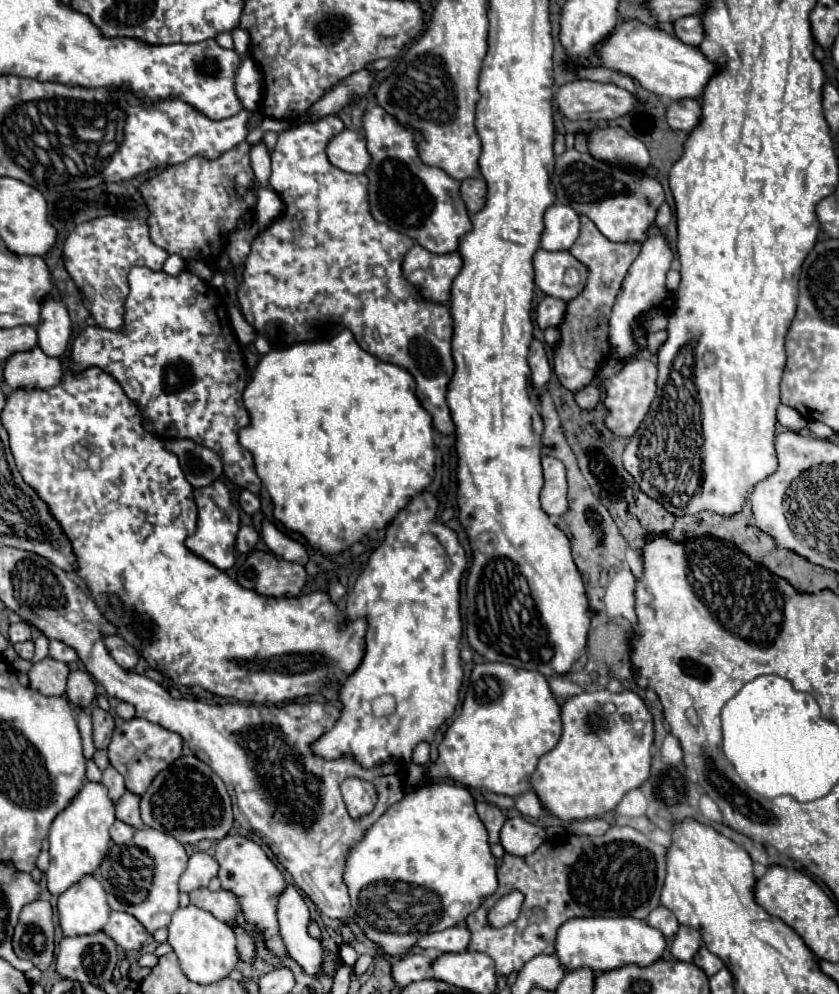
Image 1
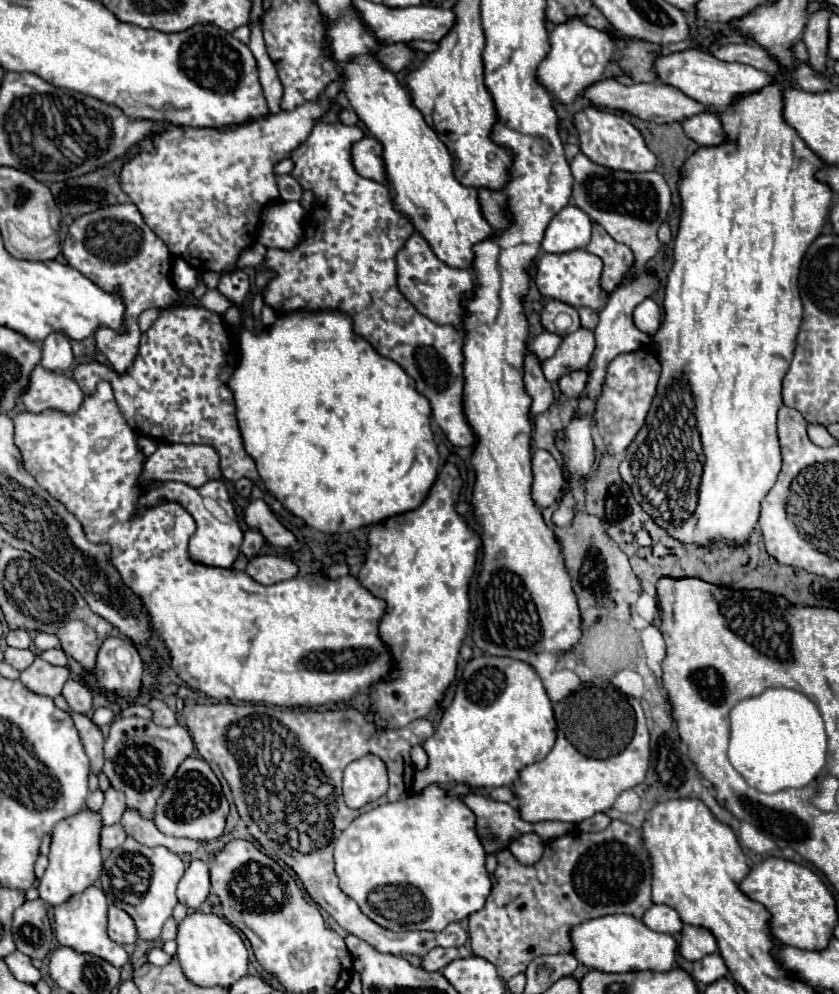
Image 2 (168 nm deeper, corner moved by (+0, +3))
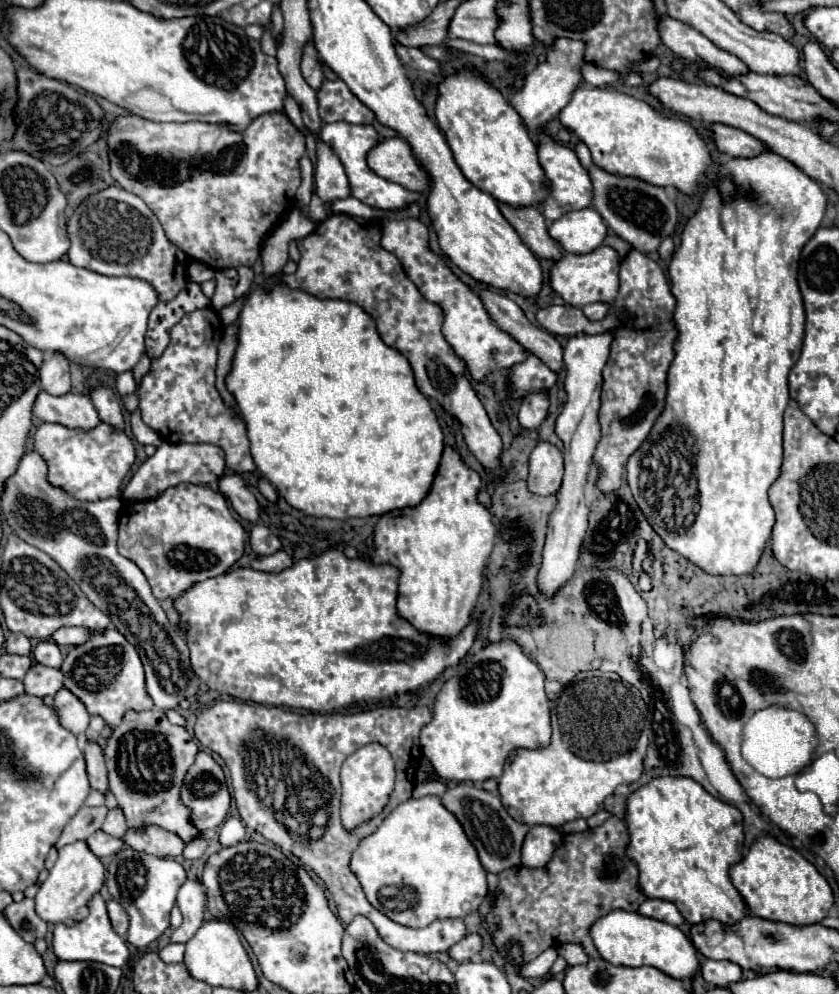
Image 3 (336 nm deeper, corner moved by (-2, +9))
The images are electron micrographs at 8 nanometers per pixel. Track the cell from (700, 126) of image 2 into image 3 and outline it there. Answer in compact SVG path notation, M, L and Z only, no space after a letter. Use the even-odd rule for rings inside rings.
M708 125L712 139L716 143L716 149L730 155L730 157L754 157L760 151L764 151L764 143L760 143L756 137L730 127L730 125Z

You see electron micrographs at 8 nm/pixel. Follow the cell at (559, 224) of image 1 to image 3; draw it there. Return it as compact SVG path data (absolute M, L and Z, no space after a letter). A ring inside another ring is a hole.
M576 209L564 213L548 227L550 237L566 253L590 253L602 245L608 229L596 209Z

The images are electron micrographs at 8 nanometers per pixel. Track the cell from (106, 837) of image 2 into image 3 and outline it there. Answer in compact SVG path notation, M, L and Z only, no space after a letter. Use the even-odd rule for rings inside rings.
M104 831L92 833L92 837L88 837L86 843L88 843L88 847L92 849L92 853L98 855L98 857L106 857L106 855L118 853L118 851L122 849L122 845L124 845L122 839L118 839L118 837L108 837L108 833L104 833Z

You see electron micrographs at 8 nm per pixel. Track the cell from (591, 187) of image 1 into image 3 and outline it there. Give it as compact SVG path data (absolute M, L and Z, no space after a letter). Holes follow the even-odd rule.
M596 165L588 167L590 181L594 187L592 207L602 215L606 225L624 241L628 241L640 253L652 253L658 249L660 241L674 233L678 223L676 205L668 199L666 191L658 185L648 185L636 177L620 177L616 173L608 173Z

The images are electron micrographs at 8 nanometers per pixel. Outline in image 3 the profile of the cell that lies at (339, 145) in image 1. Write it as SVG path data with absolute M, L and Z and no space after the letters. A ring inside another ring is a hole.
M400 137L382 139L378 145L374 145L368 151L368 167L392 181L398 183L410 191L426 191L428 189L428 177L422 171L422 167L416 163L408 143Z

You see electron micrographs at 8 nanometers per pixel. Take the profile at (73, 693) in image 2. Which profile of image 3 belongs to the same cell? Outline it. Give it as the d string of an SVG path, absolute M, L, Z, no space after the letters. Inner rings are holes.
M60 689L54 695L54 707L60 715L60 723L72 731L74 735L80 735L86 731L88 721L90 721L90 713L88 709L84 709L84 703L68 689Z

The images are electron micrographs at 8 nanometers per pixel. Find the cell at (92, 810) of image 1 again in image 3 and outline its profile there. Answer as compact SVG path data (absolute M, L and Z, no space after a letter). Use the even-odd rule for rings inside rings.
M74 841L58 849L58 859L54 867L48 873L48 879L42 883L42 887L36 893L36 913L46 923L74 923L78 919L84 919L88 915L86 901L100 891L104 883L104 865L102 861L88 849L86 841Z

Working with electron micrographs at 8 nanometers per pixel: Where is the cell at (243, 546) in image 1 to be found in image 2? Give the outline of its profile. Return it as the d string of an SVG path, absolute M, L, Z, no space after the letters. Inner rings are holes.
M250 529L250 531L246 531L246 533L244 533L242 553L244 553L248 559L256 557L256 555L260 553L262 545L264 545L264 537L262 537L262 533L260 533L260 531L254 531L254 529Z

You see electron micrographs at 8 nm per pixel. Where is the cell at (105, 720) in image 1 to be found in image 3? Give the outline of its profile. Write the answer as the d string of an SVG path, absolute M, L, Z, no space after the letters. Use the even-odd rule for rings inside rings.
M86 741L84 755L86 755L86 771L88 771L90 787L104 793L108 789L108 777L106 777L102 747L96 741Z

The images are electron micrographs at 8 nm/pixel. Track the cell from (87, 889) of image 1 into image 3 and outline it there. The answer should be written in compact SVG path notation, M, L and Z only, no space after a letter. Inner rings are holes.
M96 893L92 901L88 901L88 917L84 917L84 921L78 921L76 925L56 923L52 947L54 947L56 957L62 961L98 961L98 963L122 967L130 957L126 941L120 935L116 935L116 931L110 925L106 903L100 893Z

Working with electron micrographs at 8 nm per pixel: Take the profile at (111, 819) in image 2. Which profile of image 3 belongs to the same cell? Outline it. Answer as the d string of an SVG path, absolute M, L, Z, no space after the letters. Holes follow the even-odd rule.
M120 807L110 809L110 811L108 811L108 817L104 819L102 829L104 829L106 833L114 835L114 837L122 837L124 831L128 829L128 825L126 825L126 821L124 821L124 811L122 811Z

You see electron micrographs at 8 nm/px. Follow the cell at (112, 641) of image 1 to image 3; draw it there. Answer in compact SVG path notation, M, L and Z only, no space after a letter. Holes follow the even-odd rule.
M116 629L92 635L86 643L70 649L60 667L64 673L64 687L70 689L88 709L90 715L100 715L110 727L116 727L122 715L130 709L144 711L152 709L154 703L146 693L144 667L136 653L136 647Z

